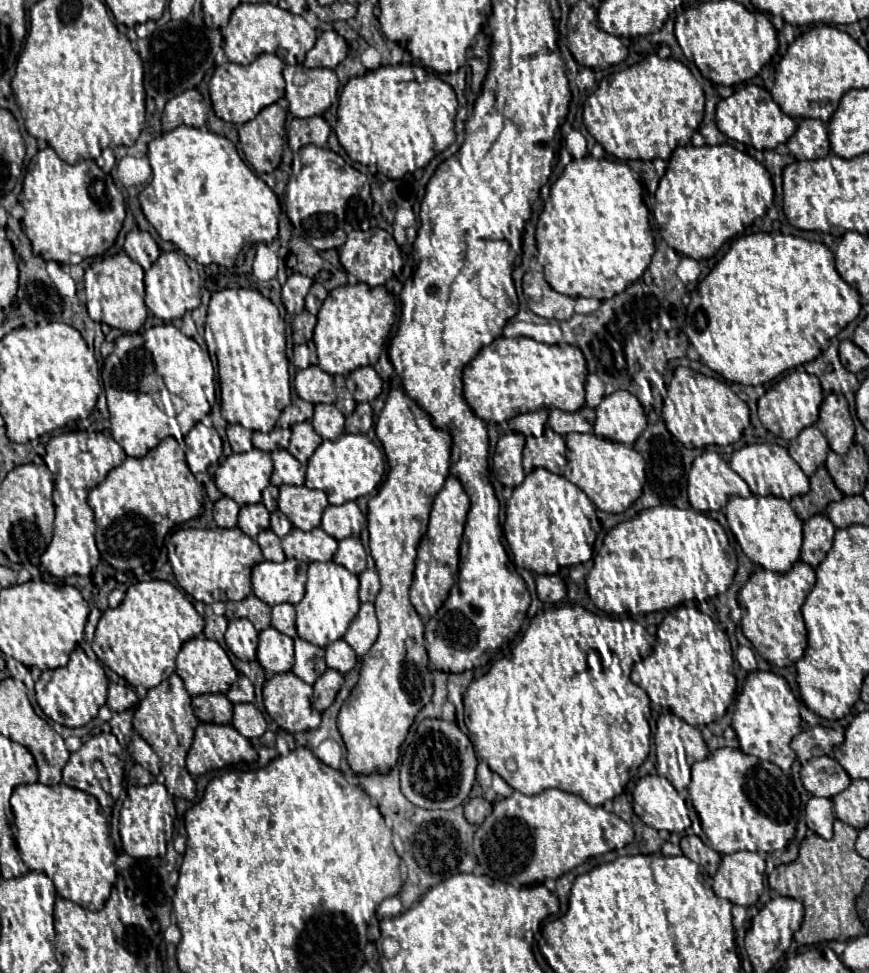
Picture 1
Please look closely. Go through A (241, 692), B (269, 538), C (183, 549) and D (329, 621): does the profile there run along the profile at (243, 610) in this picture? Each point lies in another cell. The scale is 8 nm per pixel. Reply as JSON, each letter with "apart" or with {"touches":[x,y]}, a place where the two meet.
{"A":"apart","B":"apart","C":{"touches":[239,600]},"D":"apart"}

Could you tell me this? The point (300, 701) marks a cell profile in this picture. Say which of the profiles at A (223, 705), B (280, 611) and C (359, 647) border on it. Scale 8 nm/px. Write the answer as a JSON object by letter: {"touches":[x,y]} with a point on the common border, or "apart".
{"A":"apart","B":"apart","C":"apart"}

